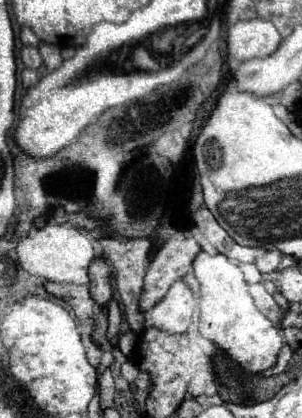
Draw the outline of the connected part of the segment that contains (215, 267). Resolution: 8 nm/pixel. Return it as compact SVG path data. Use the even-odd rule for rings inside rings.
M202 252L194 262L194 270L202 286L200 334L214 342L220 350L224 350L244 370L252 374L262 374L270 370L278 362L278 356L284 348L282 330L256 308L240 268L222 254L210 256Z

